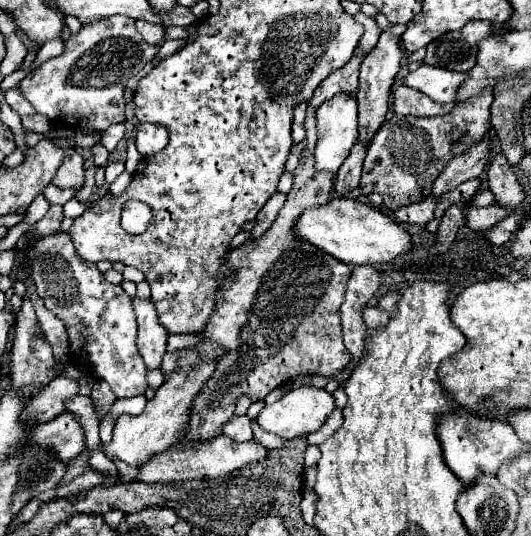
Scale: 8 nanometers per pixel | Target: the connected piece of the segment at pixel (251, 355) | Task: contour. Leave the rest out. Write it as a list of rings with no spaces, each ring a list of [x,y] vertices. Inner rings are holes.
[[[310,153],[310,155],[304,155],[304,157],[300,159],[300,165],[298,165],[296,171],[294,171],[294,187],[292,187],[292,191],[288,193],[288,199],[286,199],[284,207],[280,209],[280,213],[278,213],[274,225],[272,225],[262,237],[258,237],[258,239],[254,239],[254,241],[246,241],[246,243],[242,243],[240,247],[236,247],[236,249],[230,251],[228,263],[230,263],[230,267],[236,269],[236,279],[228,279],[228,281],[218,289],[216,311],[214,311],[214,315],[212,315],[212,319],[210,319],[206,331],[202,333],[204,337],[210,337],[212,343],[218,343],[218,345],[226,347],[226,349],[228,349],[228,355],[216,359],[216,361],[218,361],[218,367],[216,367],[212,379],[206,383],[206,387],[204,387],[202,393],[198,395],[198,399],[194,401],[194,407],[192,407],[192,413],[190,413],[190,427],[188,427],[186,435],[182,437],[182,441],[206,441],[206,439],[210,439],[210,437],[214,437],[214,435],[220,435],[220,433],[222,433],[222,425],[234,415],[234,405],[236,405],[236,399],[238,399],[240,395],[248,395],[248,397],[252,397],[252,401],[262,401],[272,389],[280,387],[280,385],[282,385],[284,381],[288,381],[288,379],[294,379],[296,375],[314,375],[314,373],[318,373],[318,375],[324,375],[324,377],[332,377],[334,371],[338,371],[338,369],[342,369],[342,367],[346,367],[346,365],[350,363],[352,355],[350,355],[350,351],[348,351],[348,349],[344,347],[344,343],[342,343],[340,305],[342,305],[342,299],[344,299],[344,293],[346,293],[346,283],[348,283],[352,271],[350,271],[350,267],[348,267],[346,263],[334,259],[334,257],[328,255],[326,251],[320,251],[320,249],[314,247],[312,243],[306,243],[306,241],[302,241],[300,237],[294,235],[294,225],[296,225],[298,217],[302,215],[302,211],[310,209],[310,207],[326,205],[326,203],[330,201],[330,193],[334,191],[332,187],[334,187],[334,175],[328,173],[328,171],[318,171],[318,169],[314,167],[314,157],[312,157],[312,153]]]

